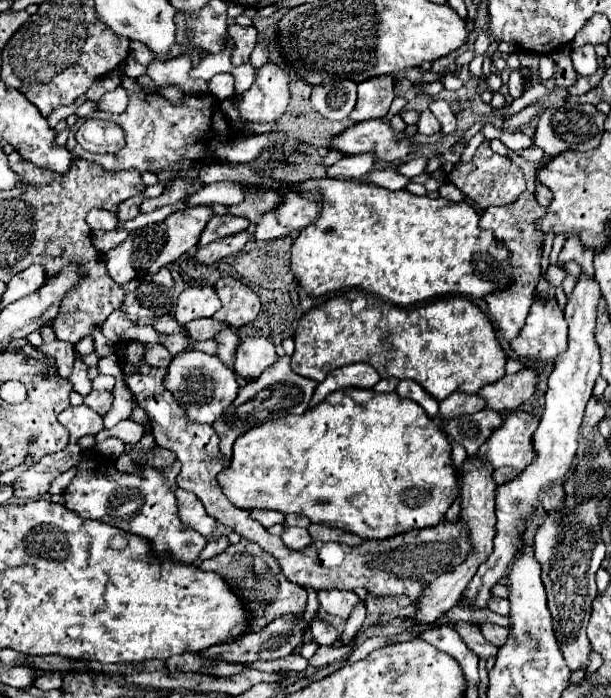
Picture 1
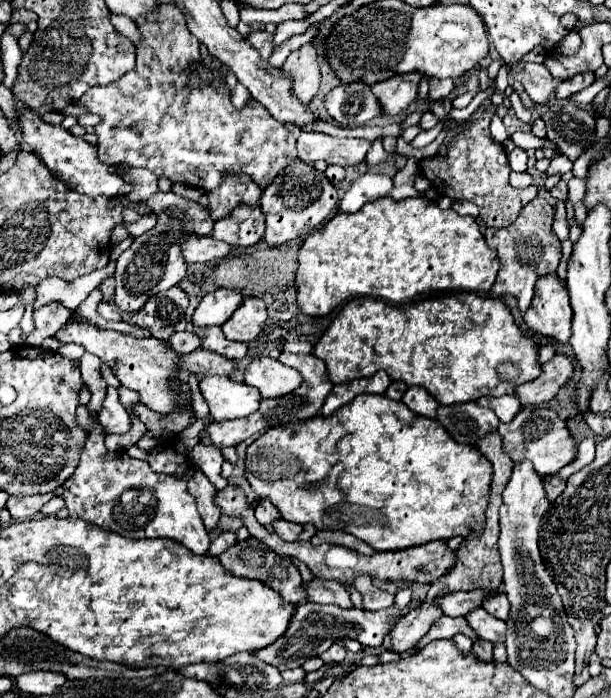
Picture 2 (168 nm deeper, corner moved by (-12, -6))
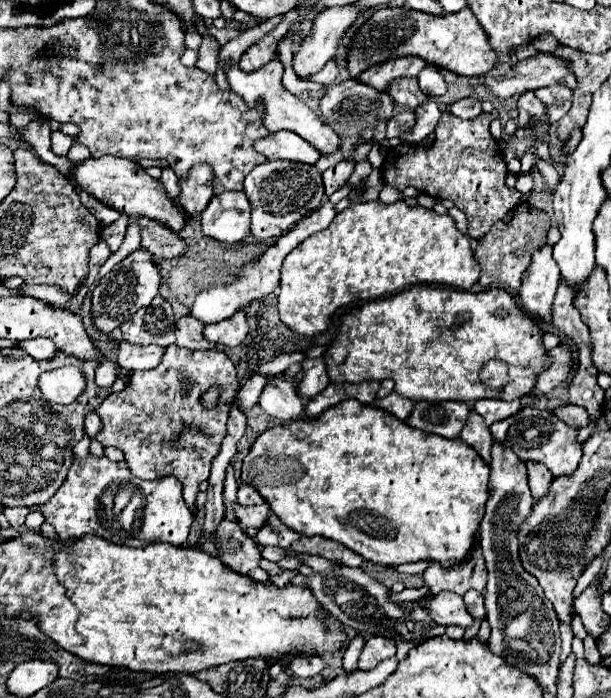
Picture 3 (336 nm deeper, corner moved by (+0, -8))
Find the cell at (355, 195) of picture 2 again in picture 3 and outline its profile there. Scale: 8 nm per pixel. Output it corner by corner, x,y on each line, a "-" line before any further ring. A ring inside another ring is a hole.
324,201
320,205
320,209
316,209
312,215
304,217
300,223
296,223
296,227
292,227
292,231
288,231
288,235
282,235
280,239
276,239
274,245
270,245
266,249
266,253
262,253
260,257
256,257
254,261
242,265
242,269
236,273
236,279
234,283
230,285
224,285
224,287
210,287
210,289
204,289
196,301
194,301
194,307
190,311
192,317
200,319
202,323
218,323
222,319
228,319
232,313
240,311
244,305
252,303
252,301
262,301
266,299
270,293
276,291
278,287
278,281
280,281
280,269
282,269
282,261
284,257
296,247
300,245
300,241
304,241
306,237
310,237
312,233
318,233
322,229
326,229
332,219
334,219
334,205
330,201

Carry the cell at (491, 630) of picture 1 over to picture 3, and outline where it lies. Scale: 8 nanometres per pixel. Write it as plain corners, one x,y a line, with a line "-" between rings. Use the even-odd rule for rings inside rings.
438,593
438,595
428,595
424,609
430,613
432,621
438,625
460,625
460,627
470,627
472,617
468,615
464,601
460,595
452,593

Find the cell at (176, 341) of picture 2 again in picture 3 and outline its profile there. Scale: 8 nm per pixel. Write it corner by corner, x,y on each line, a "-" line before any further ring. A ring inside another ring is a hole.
122,343
118,349
118,363
122,369
138,371
138,369
152,369
160,363
164,349
160,345
146,345
138,347
132,343

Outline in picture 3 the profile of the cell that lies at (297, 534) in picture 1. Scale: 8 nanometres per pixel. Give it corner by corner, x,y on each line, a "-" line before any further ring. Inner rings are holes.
234,503
234,515
244,529
246,527
258,529
260,525
264,525
264,519
268,517
268,505
264,503
262,507
242,507
242,505

